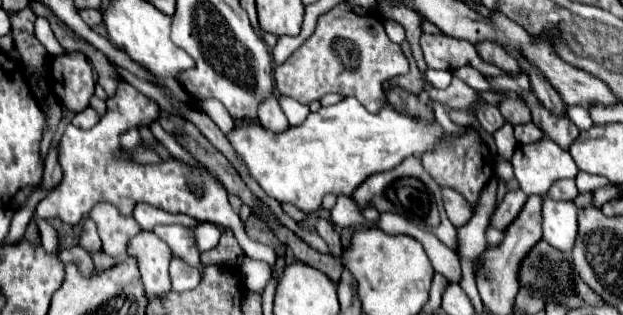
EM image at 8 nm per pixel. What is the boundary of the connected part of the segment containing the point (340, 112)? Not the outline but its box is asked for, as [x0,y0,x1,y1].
[226,96,444,214]

